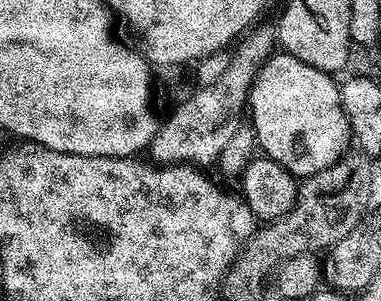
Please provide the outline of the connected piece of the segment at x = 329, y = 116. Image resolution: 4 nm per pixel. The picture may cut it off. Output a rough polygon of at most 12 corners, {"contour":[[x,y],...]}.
{"contour":[[276,52],[246,110],[257,147],[297,179],[352,129],[337,79]]}

